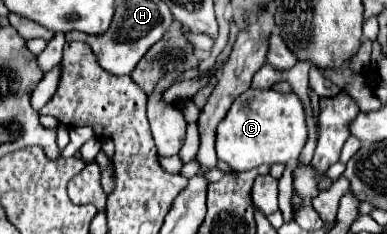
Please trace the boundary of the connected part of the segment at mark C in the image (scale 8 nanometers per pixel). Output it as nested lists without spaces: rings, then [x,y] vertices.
[[[274,89],[244,91],[218,125],[216,155],[234,171],[250,171],[262,163],[294,163],[308,141],[304,103],[296,93],[278,93]]]

